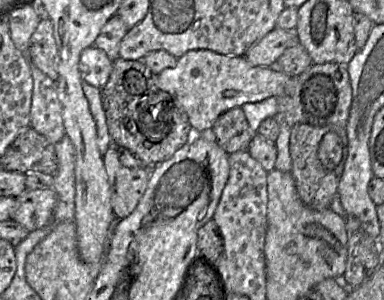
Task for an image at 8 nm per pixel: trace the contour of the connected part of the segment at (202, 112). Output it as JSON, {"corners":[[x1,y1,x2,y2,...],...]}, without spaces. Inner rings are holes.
{"corners":[[196,49,178,58,175,67,166,68,158,74,156,86,168,92,175,104,185,111,193,129,205,131,212,128,221,114,232,108,284,95,292,77,269,67,253,65,244,56,228,56,207,49]]}

